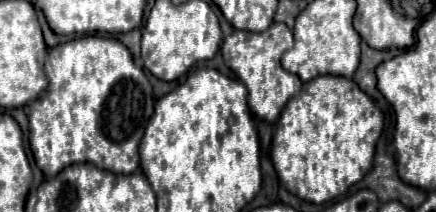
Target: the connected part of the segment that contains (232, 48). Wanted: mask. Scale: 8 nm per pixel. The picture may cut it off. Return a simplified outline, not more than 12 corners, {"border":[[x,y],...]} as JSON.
{"border":[[234,31],[222,59],[246,85],[250,111],[268,123],[302,89],[280,65],[292,31]]}

